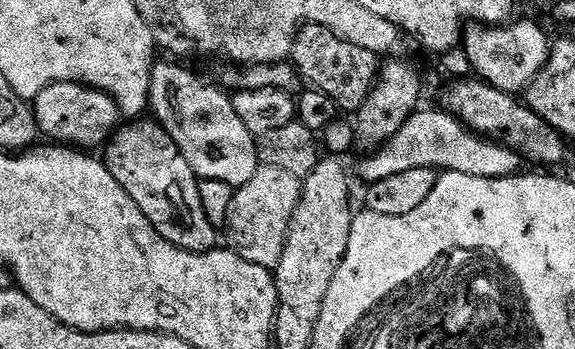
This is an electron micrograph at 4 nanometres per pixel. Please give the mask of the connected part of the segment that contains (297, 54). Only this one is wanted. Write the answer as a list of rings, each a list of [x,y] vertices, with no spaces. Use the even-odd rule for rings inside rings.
[[[304,24],[299,29],[293,42],[290,63],[293,65],[298,79],[302,83],[303,80],[307,83],[304,85],[333,98],[336,109],[343,114],[358,113],[365,98],[369,98],[371,89],[377,83],[381,67],[380,57],[361,46],[353,46],[349,42],[337,38],[337,34],[333,34],[333,30],[316,24]]]

